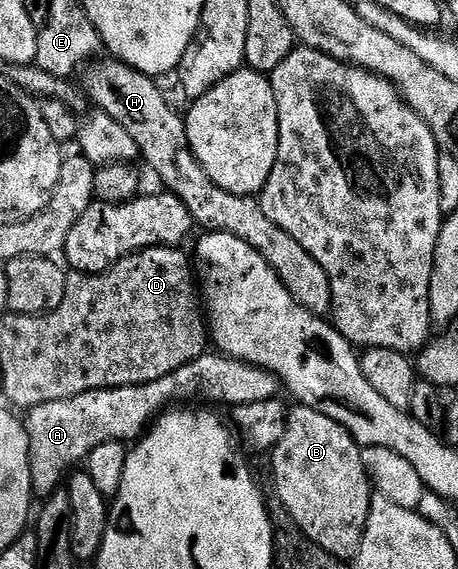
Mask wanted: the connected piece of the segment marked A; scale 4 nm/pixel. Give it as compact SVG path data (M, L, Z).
M206 353L175 369L175 373L159 377L159 381L130 387L108 387L79 393L63 401L47 401L32 408L26 414L29 416L24 416L23 419L29 438L29 461L34 492L42 497L52 495L62 486L66 476L78 465L84 464L99 445L128 444L129 439L140 440L158 416L174 405L188 404L185 402L196 395L201 399L210 399L213 403L226 403L226 408L232 409L239 405L251 405L258 401L278 398L282 387L277 375L267 369L230 355Z

